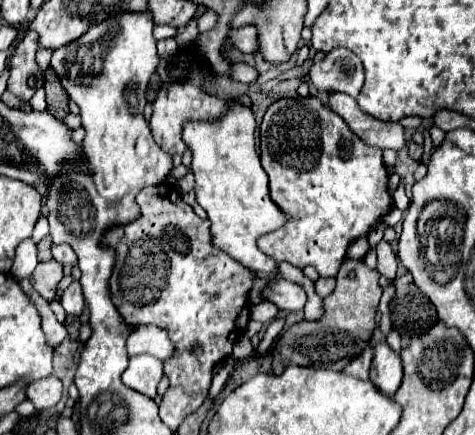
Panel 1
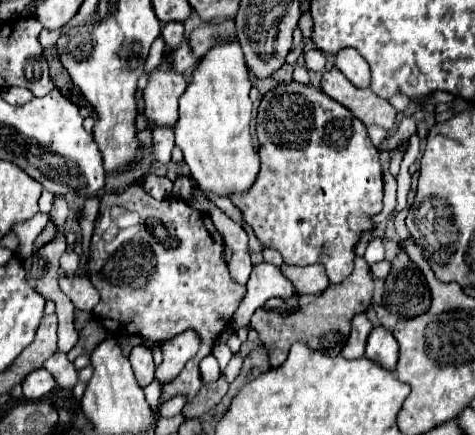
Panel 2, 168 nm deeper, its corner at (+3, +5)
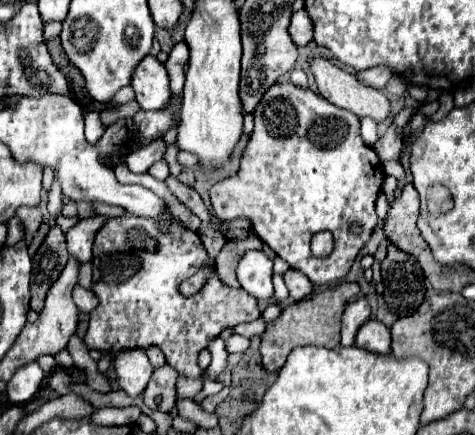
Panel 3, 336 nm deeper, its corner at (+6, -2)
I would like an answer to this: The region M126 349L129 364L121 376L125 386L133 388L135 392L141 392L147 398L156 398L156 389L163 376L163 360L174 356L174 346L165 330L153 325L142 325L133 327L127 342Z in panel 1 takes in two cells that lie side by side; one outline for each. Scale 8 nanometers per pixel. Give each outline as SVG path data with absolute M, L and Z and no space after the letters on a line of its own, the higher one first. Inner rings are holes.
M153 325L133 327L126 349L128 357L147 354L163 361L174 356L174 346L167 332Z
M144 354L129 357L129 364L121 378L125 386L153 399L156 398L156 389L162 376L163 361Z

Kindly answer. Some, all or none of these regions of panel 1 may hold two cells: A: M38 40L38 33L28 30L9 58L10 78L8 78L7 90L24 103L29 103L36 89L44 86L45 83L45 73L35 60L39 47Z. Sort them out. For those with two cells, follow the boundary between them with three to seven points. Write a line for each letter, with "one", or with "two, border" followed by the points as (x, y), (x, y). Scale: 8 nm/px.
A: one

